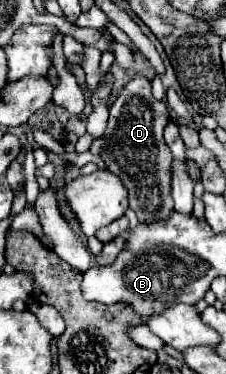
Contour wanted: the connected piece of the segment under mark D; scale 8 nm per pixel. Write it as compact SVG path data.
M135 76L109 106L109 120L105 136L93 140L89 152L103 158L107 170L117 174L129 190L129 206L135 210L139 222L153 224L169 220L173 212L171 198L171 152L163 140L163 128L171 120L165 102L151 96L151 82Z

